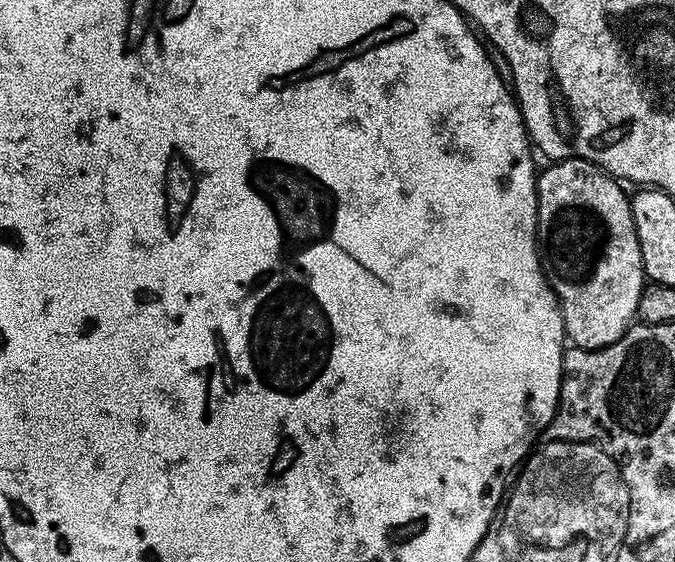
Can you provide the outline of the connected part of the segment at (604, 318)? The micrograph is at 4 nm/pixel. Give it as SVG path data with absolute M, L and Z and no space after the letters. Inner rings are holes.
M569 158L561 160L551 165L539 173L536 181L536 219L539 231L542 233L542 240L548 243L548 256L552 259L553 272L550 272L551 279L554 281L556 297L560 300L560 312L564 315L564 330L567 339L578 348L604 348L607 344L613 344L616 340L621 340L625 332L633 327L637 319L639 302L646 287L646 277L644 275L644 263L642 262L642 250L638 242L638 234L634 226L632 217L632 205L629 193L624 193L619 183L607 172L596 167L590 160L579 158Z

